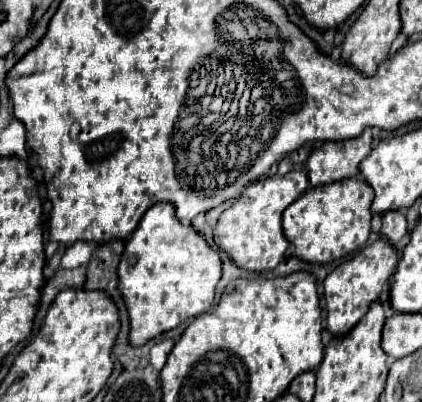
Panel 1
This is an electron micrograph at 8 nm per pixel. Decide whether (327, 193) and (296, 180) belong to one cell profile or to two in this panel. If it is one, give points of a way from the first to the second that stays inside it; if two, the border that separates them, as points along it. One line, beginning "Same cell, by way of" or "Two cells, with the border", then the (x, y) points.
Two cells, with the border (291, 244), (284, 232), (282, 220), (284, 210), (311, 187)

